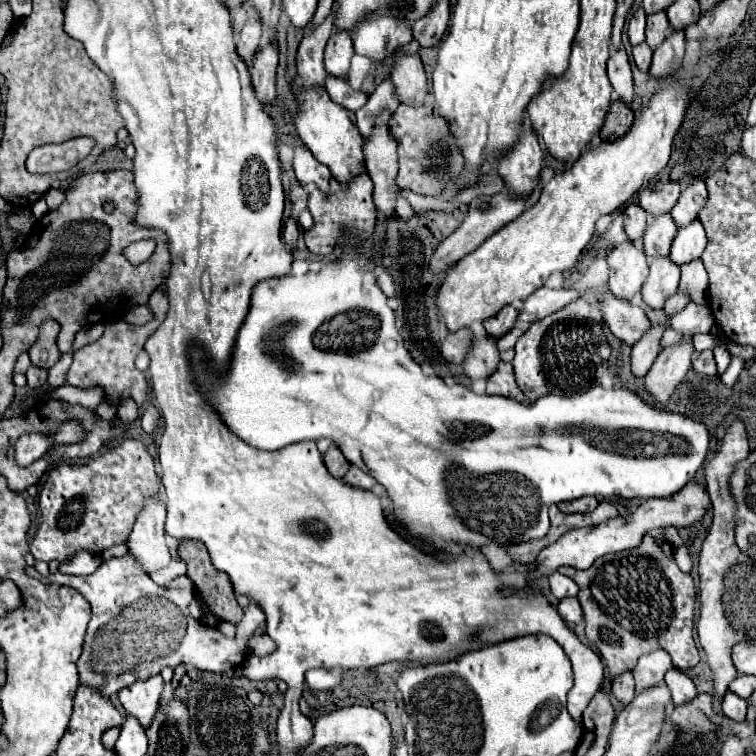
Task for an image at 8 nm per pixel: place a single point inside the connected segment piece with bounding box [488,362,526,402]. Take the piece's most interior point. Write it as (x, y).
(502, 382)

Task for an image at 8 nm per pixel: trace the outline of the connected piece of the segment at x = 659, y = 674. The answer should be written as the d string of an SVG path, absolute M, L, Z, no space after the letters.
M654 650L650 654L644 654L634 672L634 680L636 680L636 692L642 692L648 686L654 686L656 682L664 680L664 674L668 672L668 668L672 666L670 654L666 654L664 650Z

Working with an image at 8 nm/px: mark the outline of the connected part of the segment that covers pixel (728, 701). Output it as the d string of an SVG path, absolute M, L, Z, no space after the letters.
M726 692L724 702L722 702L722 712L730 720L744 720L748 710L748 700L736 696L734 692Z

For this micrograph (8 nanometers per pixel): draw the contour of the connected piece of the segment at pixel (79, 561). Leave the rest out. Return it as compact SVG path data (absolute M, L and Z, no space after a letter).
M78 550L70 560L64 560L60 564L60 572L86 576L86 574L92 574L100 564L102 564L102 554L94 554L90 550Z

